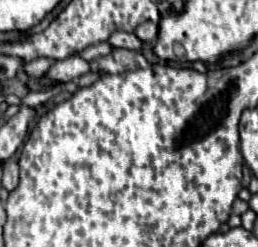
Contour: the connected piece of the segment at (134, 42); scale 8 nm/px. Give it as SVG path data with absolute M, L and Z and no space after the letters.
M116 31L108 43L112 47L124 47L124 49L134 49L134 51L140 51L142 49L142 41L134 35L134 33L126 33L126 31Z

